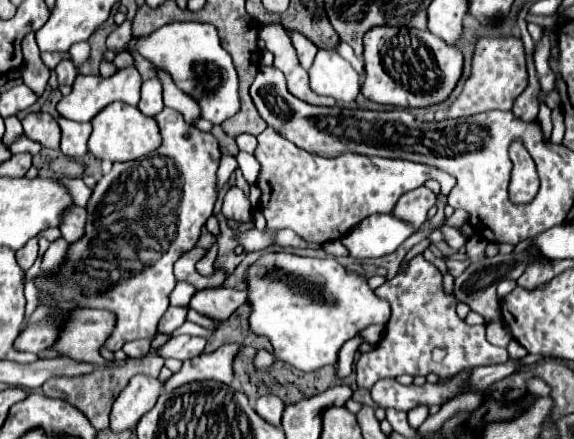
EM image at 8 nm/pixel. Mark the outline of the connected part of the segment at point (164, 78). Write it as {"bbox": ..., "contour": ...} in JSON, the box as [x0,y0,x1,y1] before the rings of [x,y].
{"bbox":[157,71,201,125],"contour":[[[161,71],[161,73],[157,75],[157,79],[159,79],[161,85],[163,85],[165,107],[171,107],[171,109],[179,111],[189,125],[195,125],[195,121],[201,117],[201,113],[199,113],[199,103],[197,103],[193,97],[189,97],[187,93],[183,93],[181,89],[177,89],[177,85],[175,85],[173,79],[169,77],[169,73],[163,73],[163,71]]]}

